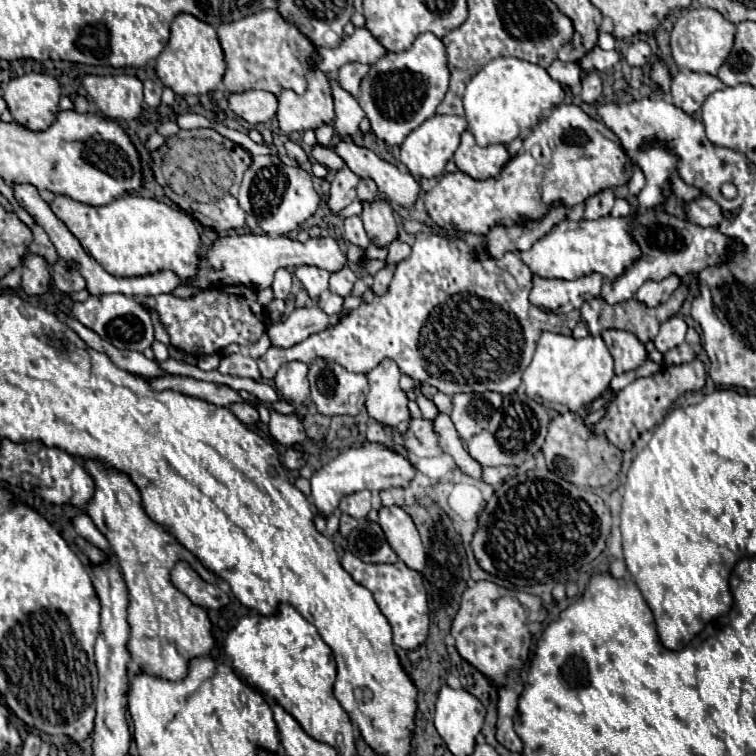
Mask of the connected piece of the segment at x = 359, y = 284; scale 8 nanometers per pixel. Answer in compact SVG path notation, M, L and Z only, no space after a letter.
M366 275L356 281L351 294L354 296L361 296L363 293L370 290L372 285L373 277L371 275Z

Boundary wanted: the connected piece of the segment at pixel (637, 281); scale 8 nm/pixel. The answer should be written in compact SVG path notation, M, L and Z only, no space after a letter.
M649 211L641 217L637 217L635 219L635 239L639 241L639 245L643 249L643 257L637 259L635 265L631 269L627 269L613 283L609 283L609 281L603 283L601 297L607 303L617 305L617 303L629 301L645 281L661 281L669 275L679 275L679 277L693 275L693 273L697 275L705 267L721 265L745 249L737 239L721 235L713 227L705 229L695 223L667 215L665 211Z

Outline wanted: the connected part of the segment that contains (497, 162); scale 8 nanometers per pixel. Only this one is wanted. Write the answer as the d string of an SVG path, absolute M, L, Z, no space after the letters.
M469 131L461 135L461 145L453 157L459 171L467 173L473 179L489 179L499 175L501 167L509 161L509 153L505 145L489 145L479 147Z

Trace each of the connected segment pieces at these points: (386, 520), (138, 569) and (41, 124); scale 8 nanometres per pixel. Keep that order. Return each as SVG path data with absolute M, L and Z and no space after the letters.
M391 505L379 509L379 525L397 557L407 567L421 571L425 567L425 549L413 519L399 505Z
M81 461L89 475L95 479L95 495L87 503L85 513L93 519L97 529L109 541L111 553L117 557L121 573L129 589L129 625L131 639L127 643L131 651L129 677L139 669L177 681L187 673L187 661L197 655L209 655L213 647L211 621L203 607L189 601L173 583L171 569L177 561L187 561L205 581L219 583L221 579L211 573L189 549L185 549L167 527L155 523L147 517L141 507L141 497L137 487L127 475L117 471L107 471L97 461Z
M43 73L11 79L3 93L15 123L29 131L45 131L53 125L59 113L59 97L59 81Z

